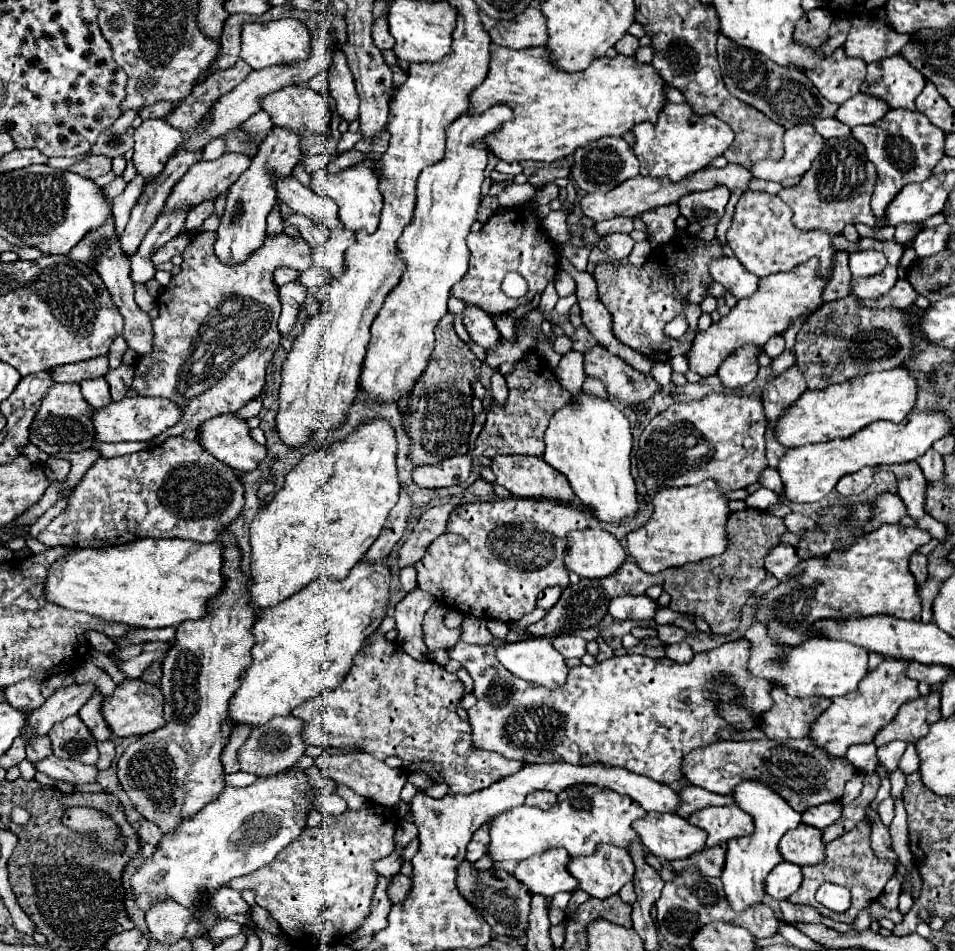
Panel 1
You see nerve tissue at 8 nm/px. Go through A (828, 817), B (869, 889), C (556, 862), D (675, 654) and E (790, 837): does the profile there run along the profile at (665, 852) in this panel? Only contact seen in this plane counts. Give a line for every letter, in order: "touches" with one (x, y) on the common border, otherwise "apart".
A: apart
B: apart
C: apart
D: apart
E: apart

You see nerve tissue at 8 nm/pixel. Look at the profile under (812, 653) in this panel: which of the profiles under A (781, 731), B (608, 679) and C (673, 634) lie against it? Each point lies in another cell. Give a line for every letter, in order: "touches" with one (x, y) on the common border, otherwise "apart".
A: touches (795, 695)
B: touches (749, 667)
C: apart

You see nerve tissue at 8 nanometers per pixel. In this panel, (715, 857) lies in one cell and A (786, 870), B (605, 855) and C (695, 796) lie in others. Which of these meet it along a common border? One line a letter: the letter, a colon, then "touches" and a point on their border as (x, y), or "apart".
A: apart
B: apart
C: apart

